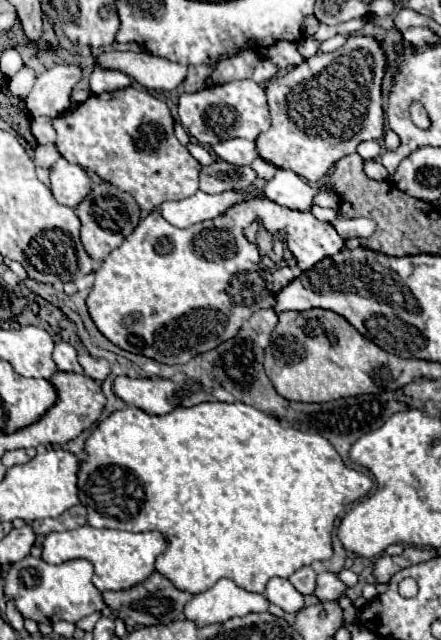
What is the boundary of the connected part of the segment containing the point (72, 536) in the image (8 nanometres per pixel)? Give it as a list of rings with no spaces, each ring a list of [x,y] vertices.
[[[80,526],[78,530],[50,532],[42,542],[42,560],[48,564],[62,564],[68,560],[84,558],[92,562],[92,582],[98,590],[126,590],[144,582],[154,572],[154,560],[164,552],[166,538],[160,532],[132,534],[126,530],[98,530],[92,526]]]

